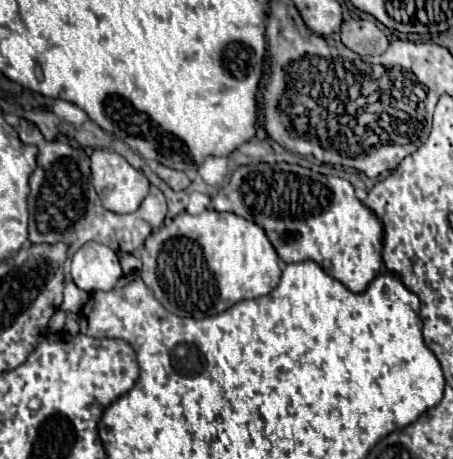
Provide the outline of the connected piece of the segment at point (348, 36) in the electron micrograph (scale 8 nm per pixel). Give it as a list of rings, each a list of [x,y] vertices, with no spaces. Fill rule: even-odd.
[[[362,19],[344,21],[340,37],[358,55],[382,55],[388,47],[388,37],[374,23]]]

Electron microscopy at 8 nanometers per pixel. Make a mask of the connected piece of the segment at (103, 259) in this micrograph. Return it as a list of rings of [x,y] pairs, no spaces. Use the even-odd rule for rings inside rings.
[[[84,243],[72,257],[72,279],[82,291],[110,291],[120,277],[118,255],[102,243]]]

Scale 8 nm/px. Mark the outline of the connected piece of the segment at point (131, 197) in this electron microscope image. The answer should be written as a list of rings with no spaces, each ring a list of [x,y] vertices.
[[[96,149],[90,155],[90,161],[92,161],[92,183],[94,183],[94,189],[98,191],[98,195],[102,197],[102,205],[114,213],[136,211],[138,205],[142,203],[142,199],[150,191],[150,181],[140,171],[136,171],[122,155],[114,153],[110,149]]]

